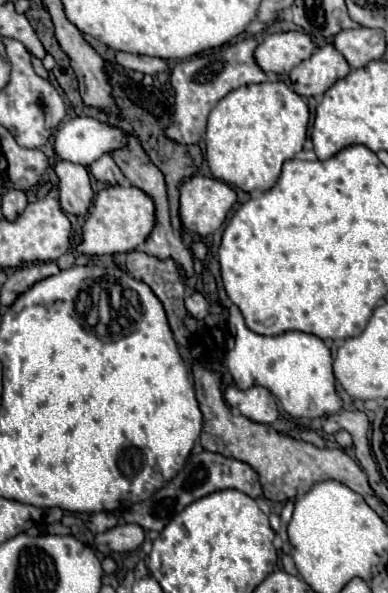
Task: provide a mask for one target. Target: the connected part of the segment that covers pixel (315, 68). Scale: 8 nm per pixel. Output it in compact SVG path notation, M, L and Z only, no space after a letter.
M330 43L326 47L320 47L310 59L296 65L290 73L290 79L292 87L302 97L318 97L324 95L324 91L328 91L332 83L336 83L348 73L350 73L348 61Z

